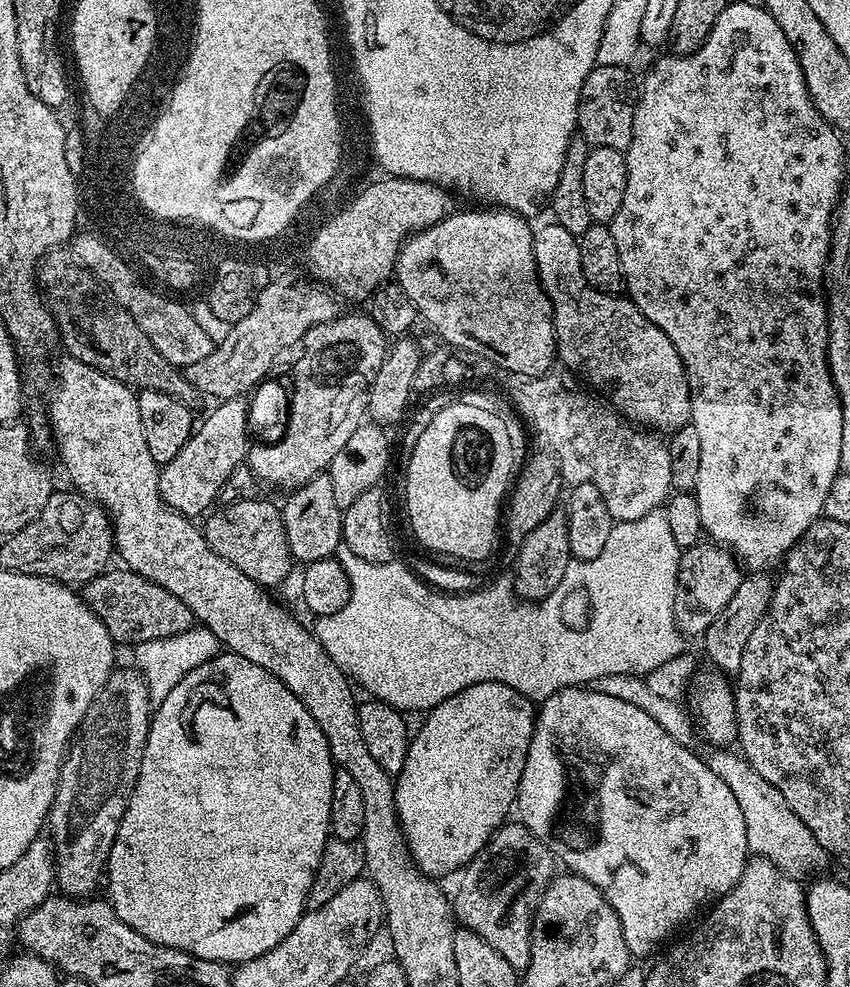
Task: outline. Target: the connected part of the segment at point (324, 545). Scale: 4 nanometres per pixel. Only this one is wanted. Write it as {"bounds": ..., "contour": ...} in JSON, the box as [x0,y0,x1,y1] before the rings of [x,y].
{"bounds":[282,474,344,566],"contour":[[[326,474],[310,478],[301,488],[287,493],[288,501],[282,504],[282,515],[286,528],[286,542],[290,546],[293,561],[307,566],[328,557],[335,557],[336,547],[344,539],[344,513],[334,499],[334,486]]]}

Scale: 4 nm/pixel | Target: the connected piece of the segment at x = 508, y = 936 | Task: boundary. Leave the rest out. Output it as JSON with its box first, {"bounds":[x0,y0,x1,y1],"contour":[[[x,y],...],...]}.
{"bounds":[454,822,557,970],"contour":[[[519,822],[505,823],[459,877],[456,896],[454,892],[457,921],[478,934],[482,942],[494,946],[510,966],[517,970],[527,968],[532,945],[532,917],[557,871],[555,863],[554,853],[529,828]]]}

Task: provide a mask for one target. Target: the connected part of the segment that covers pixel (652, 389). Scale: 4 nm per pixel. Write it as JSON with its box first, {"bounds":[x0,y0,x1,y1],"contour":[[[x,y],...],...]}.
{"bounds":[532,222,692,434],"contour":[[[555,222],[547,223],[533,231],[532,245],[540,285],[544,287],[544,293],[552,303],[552,321],[556,331],[556,355],[559,363],[582,376],[584,372],[583,379],[597,393],[605,392],[600,394],[606,397],[607,403],[615,408],[623,419],[664,434],[683,428],[689,423],[692,414],[690,386],[688,375],[682,366],[682,358],[678,358],[678,350],[674,350],[674,342],[670,342],[670,338],[666,338],[666,334],[658,330],[658,326],[654,326],[654,322],[650,322],[650,318],[646,318],[646,314],[642,314],[642,310],[638,310],[638,306],[631,300],[620,294],[599,292],[598,289],[592,288],[582,270],[579,239],[572,236],[570,230],[566,230],[566,226]]]}

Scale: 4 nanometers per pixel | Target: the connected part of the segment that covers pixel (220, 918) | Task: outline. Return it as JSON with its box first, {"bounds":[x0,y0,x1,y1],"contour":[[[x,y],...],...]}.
{"bounds":[106,654,333,966],"contour":[[[217,654],[202,666],[190,670],[190,674],[186,674],[182,682],[178,682],[174,690],[170,690],[170,694],[159,701],[150,717],[140,773],[134,782],[134,790],[130,794],[128,805],[122,814],[122,822],[118,826],[118,834],[114,838],[114,846],[108,855],[106,896],[118,918],[122,918],[126,926],[138,930],[142,938],[150,938],[150,942],[158,942],[162,946],[177,948],[198,958],[217,960],[229,966],[239,966],[274,950],[274,946],[278,946],[278,942],[282,942],[282,938],[286,938],[286,934],[294,930],[294,926],[304,915],[308,891],[314,882],[322,850],[330,839],[333,771],[330,746],[326,746],[326,738],[318,722],[314,722],[310,710],[302,706],[300,699],[266,669],[256,668],[241,656]]]}

